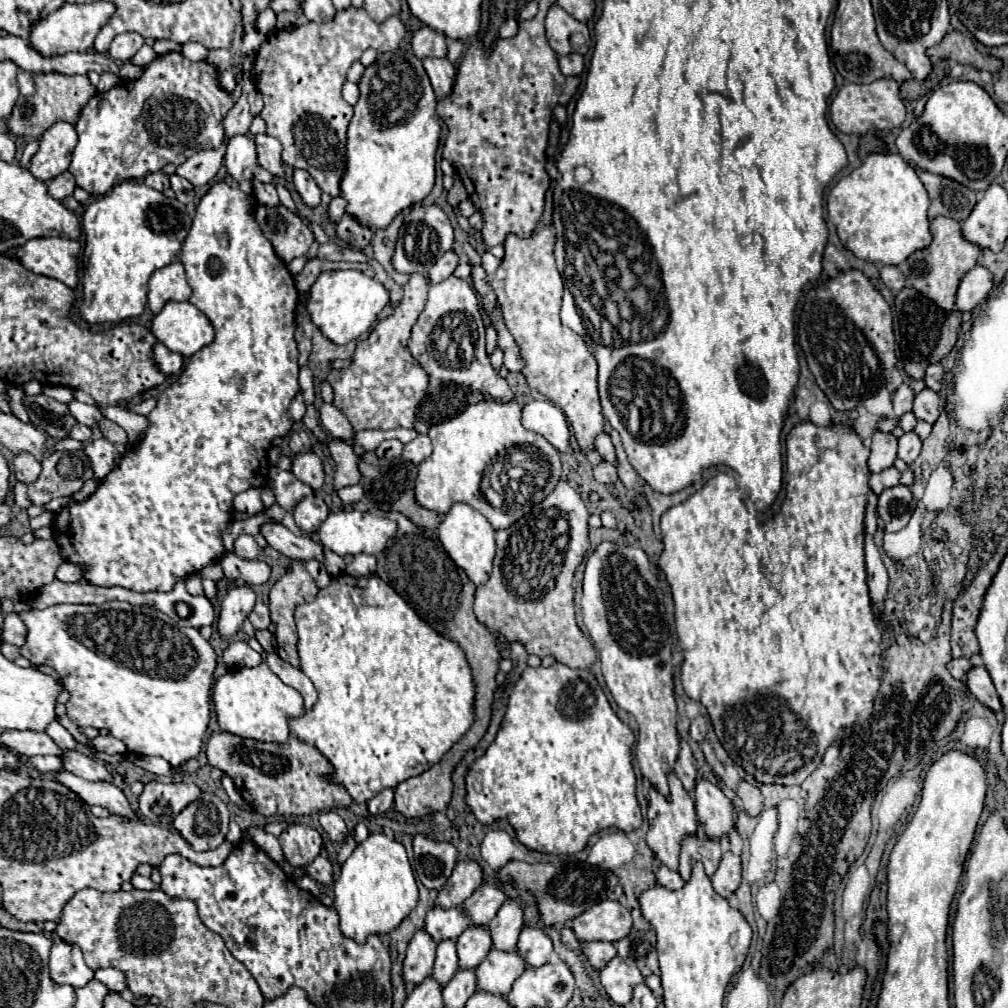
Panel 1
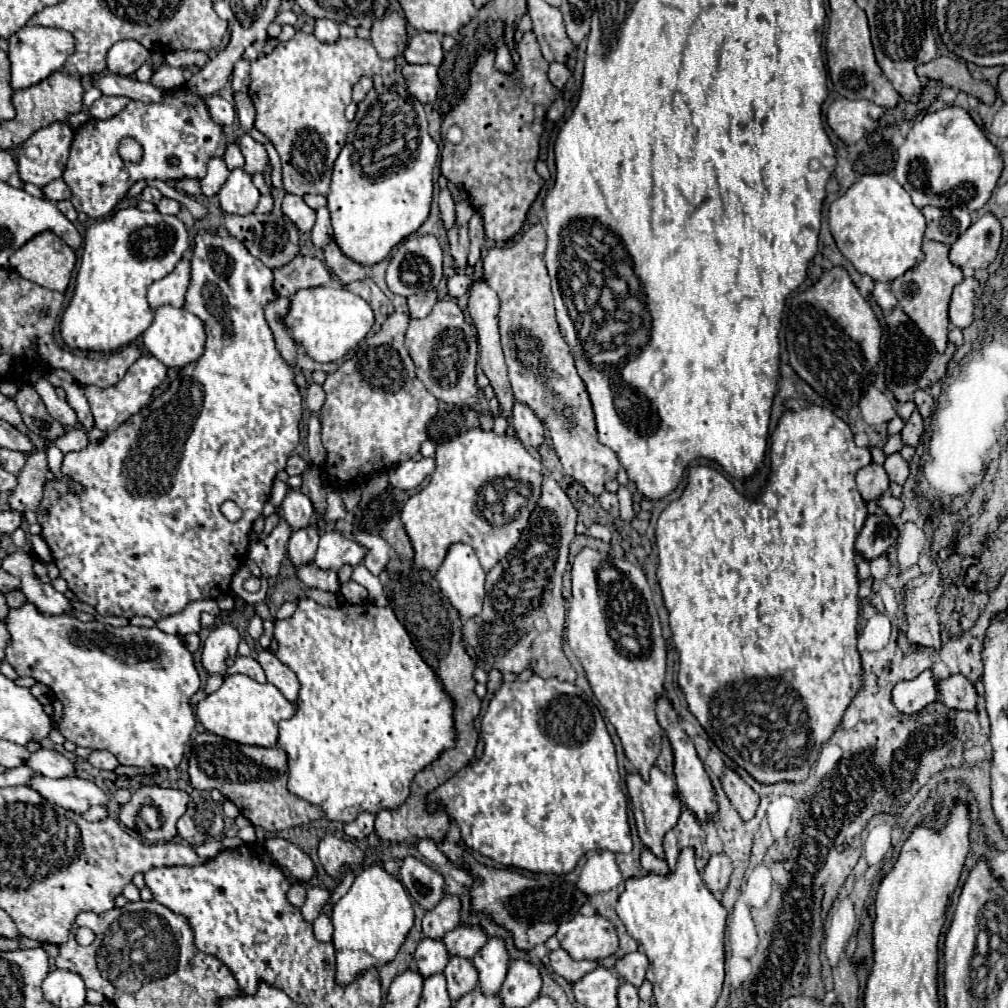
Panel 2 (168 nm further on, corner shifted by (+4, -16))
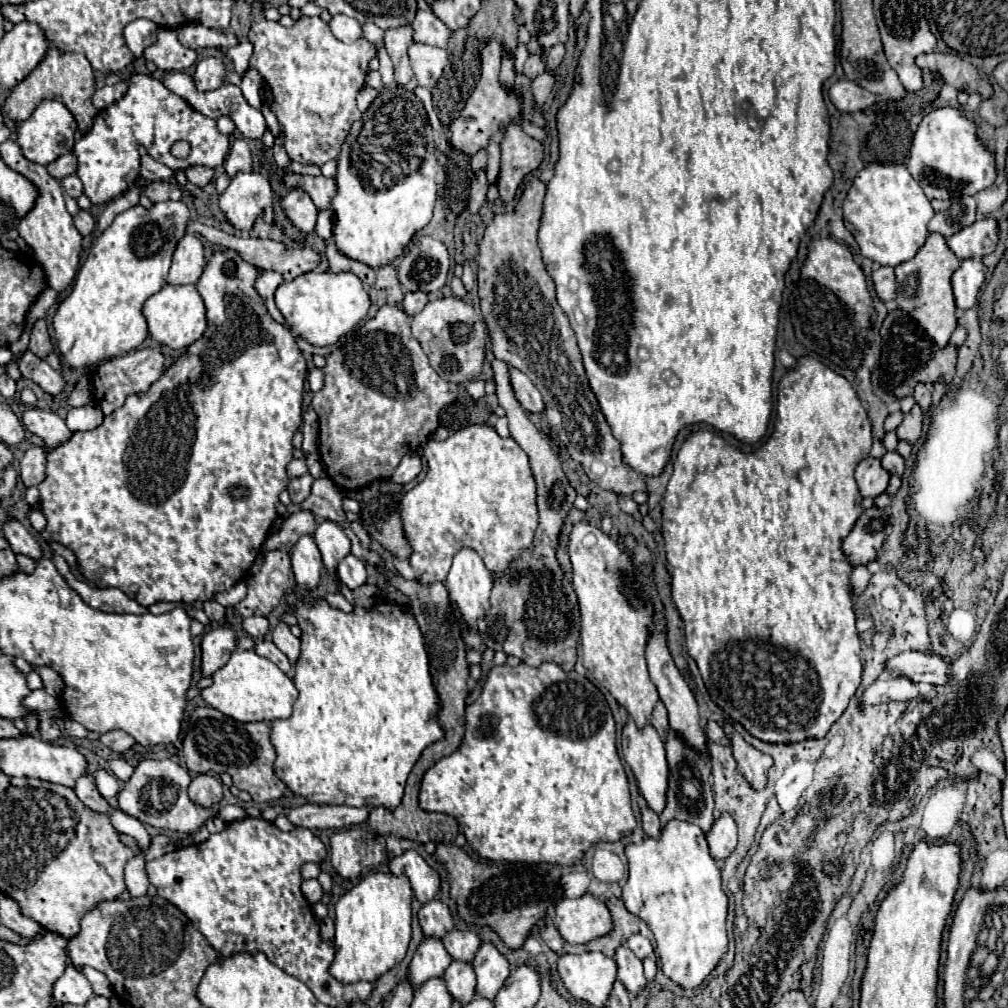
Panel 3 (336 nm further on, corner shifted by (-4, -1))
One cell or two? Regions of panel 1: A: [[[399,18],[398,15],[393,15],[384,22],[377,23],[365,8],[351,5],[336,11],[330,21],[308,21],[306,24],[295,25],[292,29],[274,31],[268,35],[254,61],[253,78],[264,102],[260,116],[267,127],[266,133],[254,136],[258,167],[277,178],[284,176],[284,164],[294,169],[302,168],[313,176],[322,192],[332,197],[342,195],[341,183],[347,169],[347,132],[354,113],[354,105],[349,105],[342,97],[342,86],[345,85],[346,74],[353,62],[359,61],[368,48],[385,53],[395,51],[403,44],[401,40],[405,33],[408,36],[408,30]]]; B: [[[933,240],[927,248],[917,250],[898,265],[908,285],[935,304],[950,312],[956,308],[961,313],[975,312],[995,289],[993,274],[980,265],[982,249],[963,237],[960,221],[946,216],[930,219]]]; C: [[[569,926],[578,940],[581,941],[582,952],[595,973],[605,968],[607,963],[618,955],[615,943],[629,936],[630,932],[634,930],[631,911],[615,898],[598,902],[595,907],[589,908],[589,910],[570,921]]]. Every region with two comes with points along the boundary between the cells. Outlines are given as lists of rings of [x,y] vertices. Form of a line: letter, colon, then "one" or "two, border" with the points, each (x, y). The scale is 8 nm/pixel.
A: two, border (265, 133), (272, 135), (279, 142), (281, 158), (284, 163)
B: two, border (978, 263), (960, 280), (955, 294), (955, 307)
C: two, border (581, 942), (602, 940), (614, 943)

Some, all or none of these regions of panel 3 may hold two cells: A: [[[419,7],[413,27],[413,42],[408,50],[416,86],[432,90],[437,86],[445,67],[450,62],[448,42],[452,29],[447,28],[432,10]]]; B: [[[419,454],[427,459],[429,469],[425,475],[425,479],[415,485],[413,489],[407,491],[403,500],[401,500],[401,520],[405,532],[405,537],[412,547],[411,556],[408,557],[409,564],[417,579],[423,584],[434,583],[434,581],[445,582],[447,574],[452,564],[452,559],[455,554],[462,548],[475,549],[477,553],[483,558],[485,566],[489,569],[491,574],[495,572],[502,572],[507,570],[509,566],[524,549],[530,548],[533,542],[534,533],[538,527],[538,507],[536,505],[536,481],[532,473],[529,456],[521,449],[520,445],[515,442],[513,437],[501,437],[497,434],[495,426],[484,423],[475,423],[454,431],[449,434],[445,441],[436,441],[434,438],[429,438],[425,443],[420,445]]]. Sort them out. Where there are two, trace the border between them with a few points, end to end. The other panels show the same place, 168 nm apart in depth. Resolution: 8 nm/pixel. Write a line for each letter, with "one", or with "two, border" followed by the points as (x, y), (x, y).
A: two, border (413, 42), (431, 44), (447, 50)
B: one

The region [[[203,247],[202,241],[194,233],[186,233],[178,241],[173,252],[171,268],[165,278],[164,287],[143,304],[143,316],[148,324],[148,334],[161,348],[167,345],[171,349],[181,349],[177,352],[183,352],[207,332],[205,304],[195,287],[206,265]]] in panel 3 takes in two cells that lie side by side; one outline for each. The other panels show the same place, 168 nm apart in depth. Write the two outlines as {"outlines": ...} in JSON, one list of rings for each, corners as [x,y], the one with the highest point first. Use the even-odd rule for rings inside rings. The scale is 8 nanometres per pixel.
{"outlines":[[[[188,232],[178,241],[171,268],[165,278],[165,284],[196,284],[206,265],[203,243],[194,233]]],[[[165,284],[161,291],[145,301],[143,316],[148,324],[148,334],[161,348],[165,348],[163,345],[167,345],[171,349],[181,349],[177,352],[183,352],[207,332],[205,304],[195,284]]]]}

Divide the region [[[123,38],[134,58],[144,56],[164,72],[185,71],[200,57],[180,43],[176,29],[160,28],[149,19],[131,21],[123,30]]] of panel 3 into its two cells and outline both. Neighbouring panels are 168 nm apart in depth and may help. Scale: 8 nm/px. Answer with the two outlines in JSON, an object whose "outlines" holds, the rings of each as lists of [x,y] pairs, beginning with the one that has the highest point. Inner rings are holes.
{"outlines":[[[[135,19],[127,24],[123,30],[123,38],[134,58],[143,57],[147,48],[156,42],[156,33],[159,30],[149,19]]],[[[159,28],[155,44],[144,54],[146,60],[153,61],[164,72],[185,71],[193,67],[199,57],[195,50],[180,43],[176,29],[167,28]]]]}

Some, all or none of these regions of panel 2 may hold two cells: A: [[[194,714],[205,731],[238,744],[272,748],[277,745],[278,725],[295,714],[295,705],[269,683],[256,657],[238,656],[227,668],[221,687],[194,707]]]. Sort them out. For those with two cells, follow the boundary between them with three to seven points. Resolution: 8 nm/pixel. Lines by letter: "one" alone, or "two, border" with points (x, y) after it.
A: two, border (226, 675), (229, 673), (244, 673), (259, 682), (267, 682)

